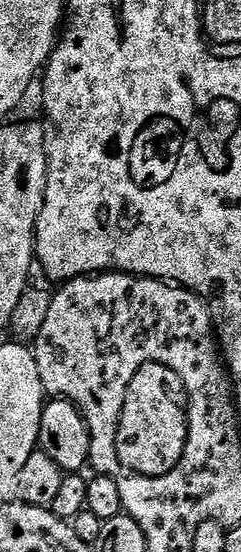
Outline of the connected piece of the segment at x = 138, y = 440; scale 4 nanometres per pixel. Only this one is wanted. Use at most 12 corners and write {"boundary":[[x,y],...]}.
{"boundary":[[147,363],[116,431],[124,468],[164,476],[188,444],[178,373]]}

